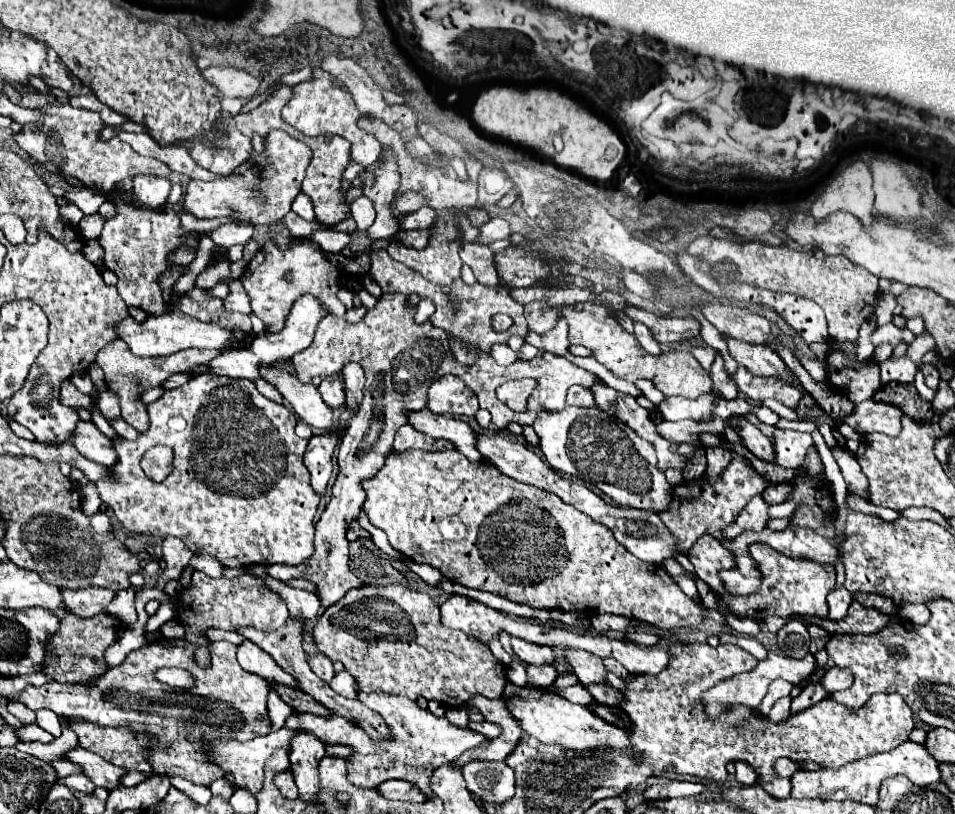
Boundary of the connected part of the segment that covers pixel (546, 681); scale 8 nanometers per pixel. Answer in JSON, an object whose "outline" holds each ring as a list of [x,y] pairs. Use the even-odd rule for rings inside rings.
{"outline":[[[529,666],[527,668],[527,688],[529,690],[541,690],[555,682],[557,670],[555,666]]]}

